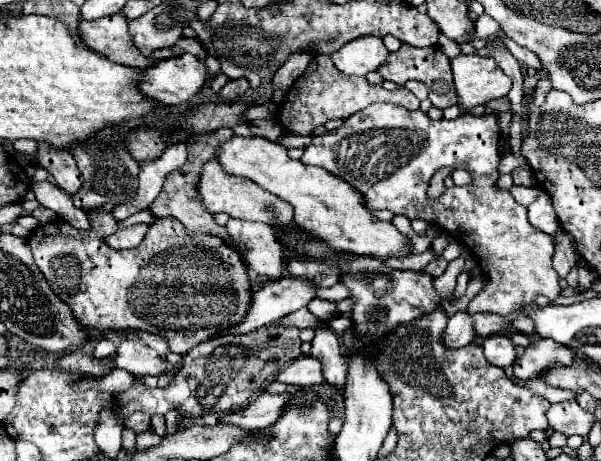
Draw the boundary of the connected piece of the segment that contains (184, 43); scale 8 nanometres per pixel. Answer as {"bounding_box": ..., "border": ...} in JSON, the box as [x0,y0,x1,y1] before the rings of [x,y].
{"bounding_box":[154,38,206,62],"border":[[[180,38],[174,46],[170,48],[162,48],[158,52],[154,52],[154,58],[160,60],[160,58],[172,58],[172,56],[178,56],[178,54],[184,54],[184,52],[190,52],[194,54],[196,58],[200,58],[202,62],[206,60],[206,52],[204,48],[200,46],[200,42],[196,38]]]}

